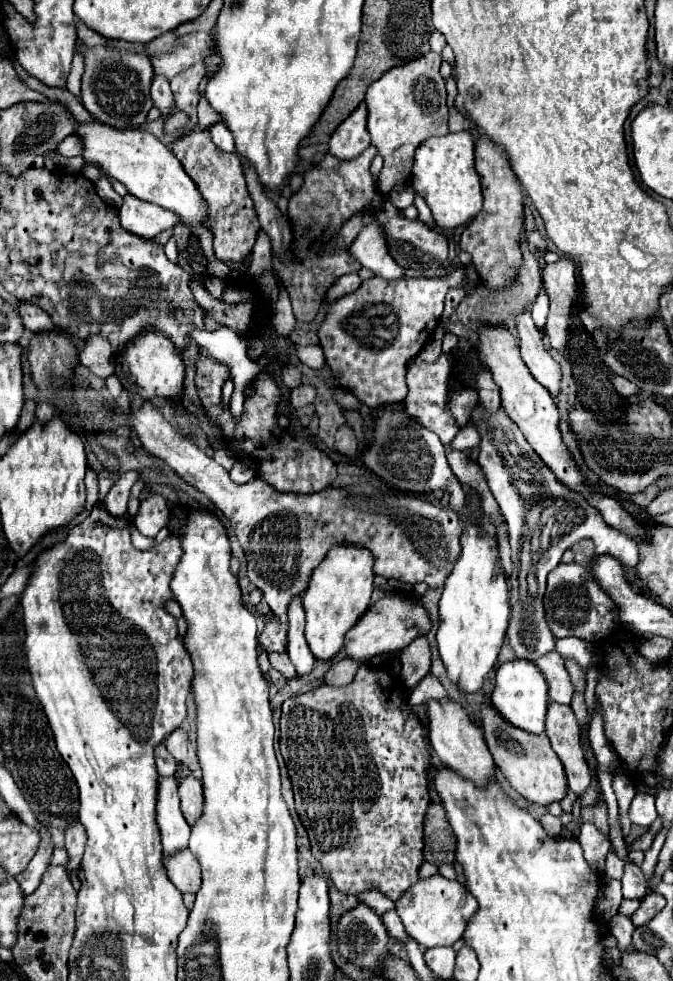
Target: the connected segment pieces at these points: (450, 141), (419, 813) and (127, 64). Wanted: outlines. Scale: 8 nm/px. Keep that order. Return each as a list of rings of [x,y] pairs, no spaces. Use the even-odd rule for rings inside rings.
[[[454,132],[454,134],[440,136],[440,138],[428,138],[426,142],[422,142],[422,146],[416,150],[416,156],[414,156],[412,186],[426,200],[438,228],[442,228],[442,230],[456,228],[458,222],[468,222],[470,218],[474,218],[478,214],[478,210],[482,210],[482,190],[480,190],[480,178],[474,168],[474,138],[472,138],[472,134],[470,132]]]
[[[362,666],[358,670],[354,682],[348,684],[348,686],[336,688],[336,686],[322,684],[322,686],[306,692],[306,694],[298,694],[298,696],[292,696],[292,698],[284,700],[282,720],[280,720],[280,752],[282,752],[282,758],[286,762],[290,782],[292,782],[296,812],[298,812],[298,816],[300,816],[300,820],[302,820],[306,832],[308,832],[314,858],[322,864],[324,872],[332,878],[332,882],[336,884],[336,888],[340,892],[358,894],[358,892],[368,890],[370,886],[376,886],[388,898],[398,900],[414,882],[418,882],[418,868],[424,862],[424,854],[422,854],[422,848],[424,848],[424,844],[422,844],[422,820],[424,820],[426,810],[430,806],[428,776],[426,776],[426,768],[430,764],[430,754],[428,754],[428,742],[426,742],[424,734],[426,734],[426,730],[420,726],[420,720],[416,718],[416,714],[410,710],[410,706],[406,702],[404,684],[400,682],[400,686],[398,686],[384,666],[378,666],[378,668]]]
[[[76,46],[84,54],[82,74],[82,104],[102,124],[128,130],[140,128],[152,108],[150,84],[152,84],[152,62],[146,52],[130,52],[110,46]]]

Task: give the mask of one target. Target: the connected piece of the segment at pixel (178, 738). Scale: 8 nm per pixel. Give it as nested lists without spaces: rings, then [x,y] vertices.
[[[176,728],[168,738],[166,738],[166,748],[170,752],[170,756],[180,764],[186,754],[188,754],[188,734],[180,728]]]

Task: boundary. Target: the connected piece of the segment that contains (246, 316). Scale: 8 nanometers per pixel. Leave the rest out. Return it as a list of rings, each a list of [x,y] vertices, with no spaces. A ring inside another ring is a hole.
[[[191,281],[189,286],[194,299],[205,312],[206,330],[212,332],[220,326],[228,326],[238,334],[246,334],[250,324],[250,314],[252,314],[252,302],[230,306],[212,297],[203,285],[195,281]]]

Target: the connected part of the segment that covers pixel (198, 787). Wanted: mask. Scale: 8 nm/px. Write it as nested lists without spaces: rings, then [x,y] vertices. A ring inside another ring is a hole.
[[[186,776],[180,780],[178,796],[182,804],[182,814],[188,824],[194,824],[198,820],[198,814],[202,814],[204,796],[202,796],[202,782],[194,776]]]

